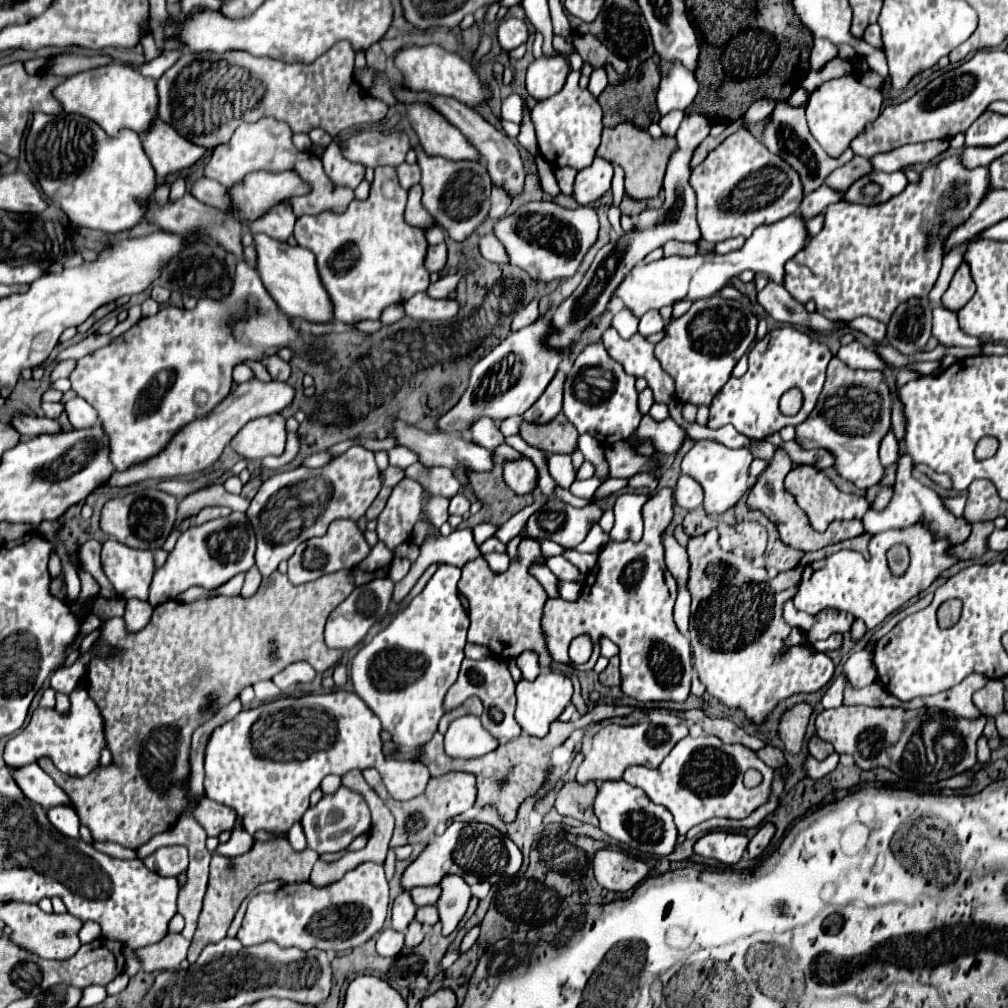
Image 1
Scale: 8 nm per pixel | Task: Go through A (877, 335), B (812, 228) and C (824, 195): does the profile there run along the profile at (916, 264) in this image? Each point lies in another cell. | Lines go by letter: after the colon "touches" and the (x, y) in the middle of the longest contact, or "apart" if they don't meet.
A: touches (866, 316)
B: touches (817, 234)
C: touches (829, 204)

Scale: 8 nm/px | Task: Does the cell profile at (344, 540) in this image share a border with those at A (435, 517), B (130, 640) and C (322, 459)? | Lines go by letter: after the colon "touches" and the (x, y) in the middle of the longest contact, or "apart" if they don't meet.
A: apart
B: touches (314, 579)
C: apart

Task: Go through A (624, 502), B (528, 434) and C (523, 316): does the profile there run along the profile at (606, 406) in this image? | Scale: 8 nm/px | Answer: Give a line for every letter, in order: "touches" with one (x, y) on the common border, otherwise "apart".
A: apart
B: touches (570, 422)
C: apart

